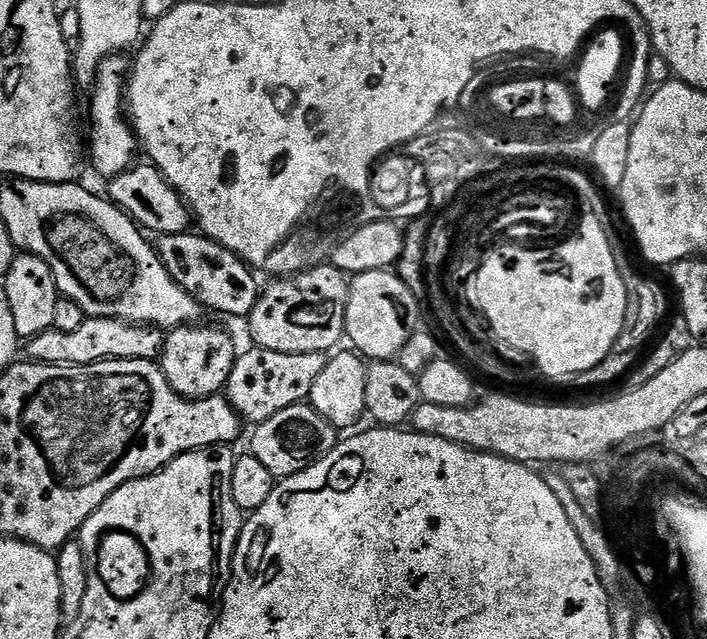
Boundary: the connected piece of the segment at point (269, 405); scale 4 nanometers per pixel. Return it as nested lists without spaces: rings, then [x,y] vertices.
[[[252,346],[249,352],[241,351],[237,355],[226,385],[226,399],[241,421],[248,423],[249,420],[252,426],[261,424],[274,418],[278,410],[286,410],[286,406],[305,403],[312,395],[314,381],[322,370],[326,370],[328,361],[329,357],[322,352],[282,354],[278,350]]]

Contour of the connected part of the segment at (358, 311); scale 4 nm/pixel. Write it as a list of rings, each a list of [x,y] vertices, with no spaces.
[[[377,270],[375,272],[357,272],[351,277],[348,285],[348,305],[346,306],[346,322],[344,330],[347,339],[352,339],[351,347],[361,357],[373,360],[396,360],[402,346],[410,338],[410,334],[417,331],[416,319],[420,316],[418,298],[400,281],[399,275],[392,270]]]

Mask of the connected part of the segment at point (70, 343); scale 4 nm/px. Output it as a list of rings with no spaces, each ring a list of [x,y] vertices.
[[[99,318],[85,319],[82,326],[73,332],[57,332],[49,330],[31,337],[26,344],[28,352],[33,361],[37,364],[99,364],[101,360],[150,360],[155,361],[160,351],[164,348],[163,331],[152,326],[141,326],[139,324],[127,324],[124,320],[101,320]]]

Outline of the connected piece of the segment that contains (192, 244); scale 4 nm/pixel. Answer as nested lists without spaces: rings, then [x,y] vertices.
[[[198,232],[161,237],[158,242],[160,259],[171,277],[186,289],[205,309],[212,308],[228,316],[249,317],[260,293],[260,285],[249,265],[239,256]]]

